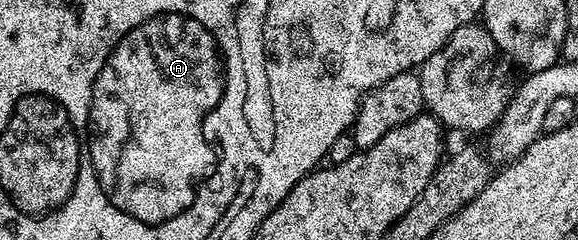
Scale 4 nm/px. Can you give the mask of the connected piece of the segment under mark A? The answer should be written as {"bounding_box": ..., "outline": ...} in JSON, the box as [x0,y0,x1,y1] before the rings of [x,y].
{"bounding_box":[91,16,219,224],"outline":[[[167,16],[167,20],[155,20],[155,24],[147,24],[147,28],[131,32],[131,36],[119,44],[119,52],[111,56],[107,72],[99,76],[95,112],[91,112],[91,116],[95,116],[91,152],[95,152],[95,168],[99,168],[97,182],[117,210],[137,218],[137,222],[163,224],[194,202],[195,180],[199,180],[199,176],[207,172],[207,164],[211,164],[211,152],[207,152],[203,136],[199,136],[199,116],[215,104],[215,96],[219,96],[219,60],[215,60],[211,36],[207,36],[199,24],[187,24],[187,20]]]}

